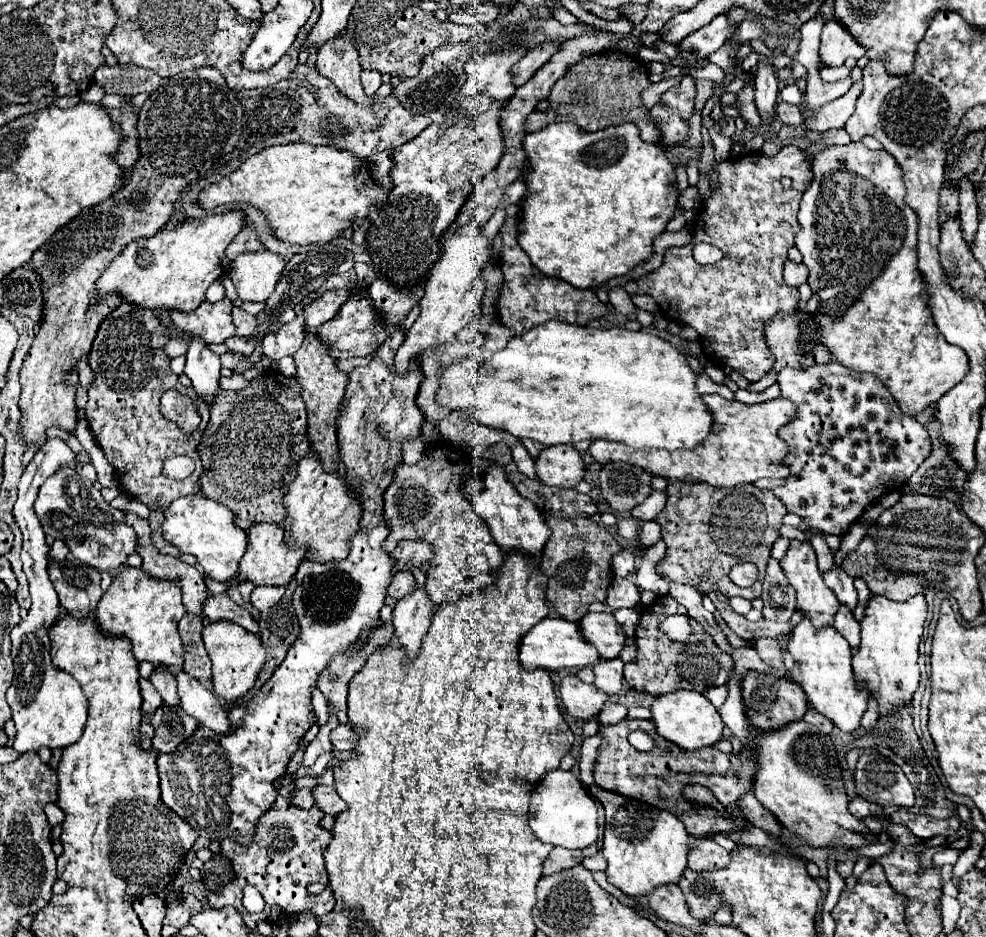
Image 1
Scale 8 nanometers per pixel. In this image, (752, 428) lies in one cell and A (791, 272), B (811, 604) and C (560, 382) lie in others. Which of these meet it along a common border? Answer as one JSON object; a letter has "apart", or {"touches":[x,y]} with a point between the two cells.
{"A":"apart","B":"apart","C":{"touches":[663,447]}}

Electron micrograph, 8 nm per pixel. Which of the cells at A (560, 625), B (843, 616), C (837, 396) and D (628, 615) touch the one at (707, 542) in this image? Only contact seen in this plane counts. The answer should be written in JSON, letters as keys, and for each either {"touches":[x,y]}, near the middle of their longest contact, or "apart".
{"A":"apart","B":"apart","C":{"touches":[780,500]},"D":"apart"}

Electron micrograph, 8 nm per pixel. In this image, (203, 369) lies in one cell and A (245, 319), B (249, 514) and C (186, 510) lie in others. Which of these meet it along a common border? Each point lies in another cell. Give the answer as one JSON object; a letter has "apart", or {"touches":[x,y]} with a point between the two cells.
{"A":"apart","B":{"touches":[214,396]},"C":"apart"}

